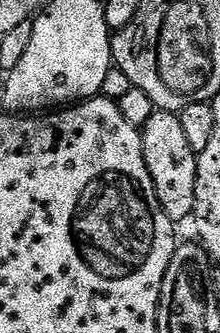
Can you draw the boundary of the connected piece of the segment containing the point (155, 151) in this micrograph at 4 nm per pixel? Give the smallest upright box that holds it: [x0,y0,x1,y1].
[141,111,197,223]

